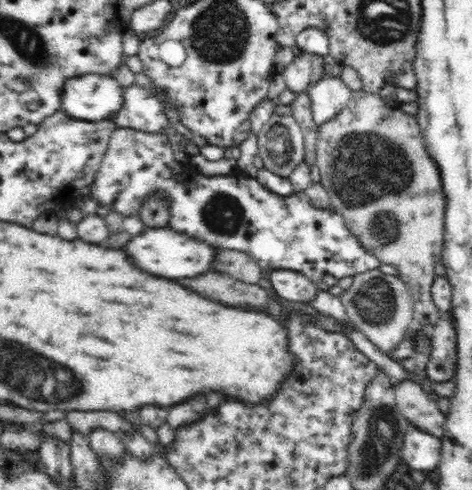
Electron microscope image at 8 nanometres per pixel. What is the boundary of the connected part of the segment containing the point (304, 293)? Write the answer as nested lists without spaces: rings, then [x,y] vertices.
[[[268,270],[268,278],[276,294],[290,302],[309,304],[319,291],[307,276],[293,270]]]

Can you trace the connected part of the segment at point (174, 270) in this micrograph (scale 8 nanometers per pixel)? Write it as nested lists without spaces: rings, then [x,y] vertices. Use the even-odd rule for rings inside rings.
[[[170,226],[147,227],[142,233],[132,235],[131,240],[122,248],[126,250],[134,266],[138,266],[140,270],[146,270],[148,274],[164,276],[164,278],[184,278],[184,276],[192,278],[198,274],[214,271],[213,260],[217,253],[215,247],[190,238]]]

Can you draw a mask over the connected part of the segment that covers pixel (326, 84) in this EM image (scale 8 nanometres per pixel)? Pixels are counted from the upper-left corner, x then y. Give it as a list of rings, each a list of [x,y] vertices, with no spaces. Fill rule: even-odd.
[[[316,77],[308,88],[312,116],[320,126],[334,118],[352,98],[352,90],[340,77]]]

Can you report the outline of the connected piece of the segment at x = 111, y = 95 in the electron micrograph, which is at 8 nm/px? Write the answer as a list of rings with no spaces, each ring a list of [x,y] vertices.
[[[83,74],[64,83],[62,109],[83,121],[108,120],[123,103],[123,86],[113,76]]]

